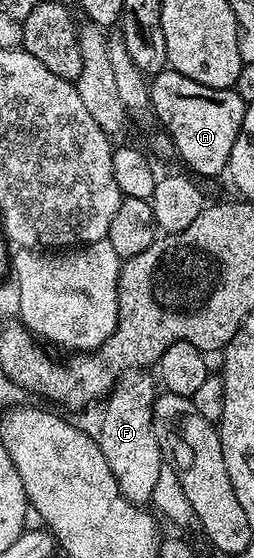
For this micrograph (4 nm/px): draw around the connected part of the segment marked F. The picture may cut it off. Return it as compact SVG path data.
M133 370L124 373L116 381L116 387L102 408L104 417L99 437L100 449L102 454L106 454L106 462L110 462L118 490L122 490L127 500L141 506L147 505L152 499L162 463L160 448L151 428L151 412L158 395L158 384L148 375L147 371Z

